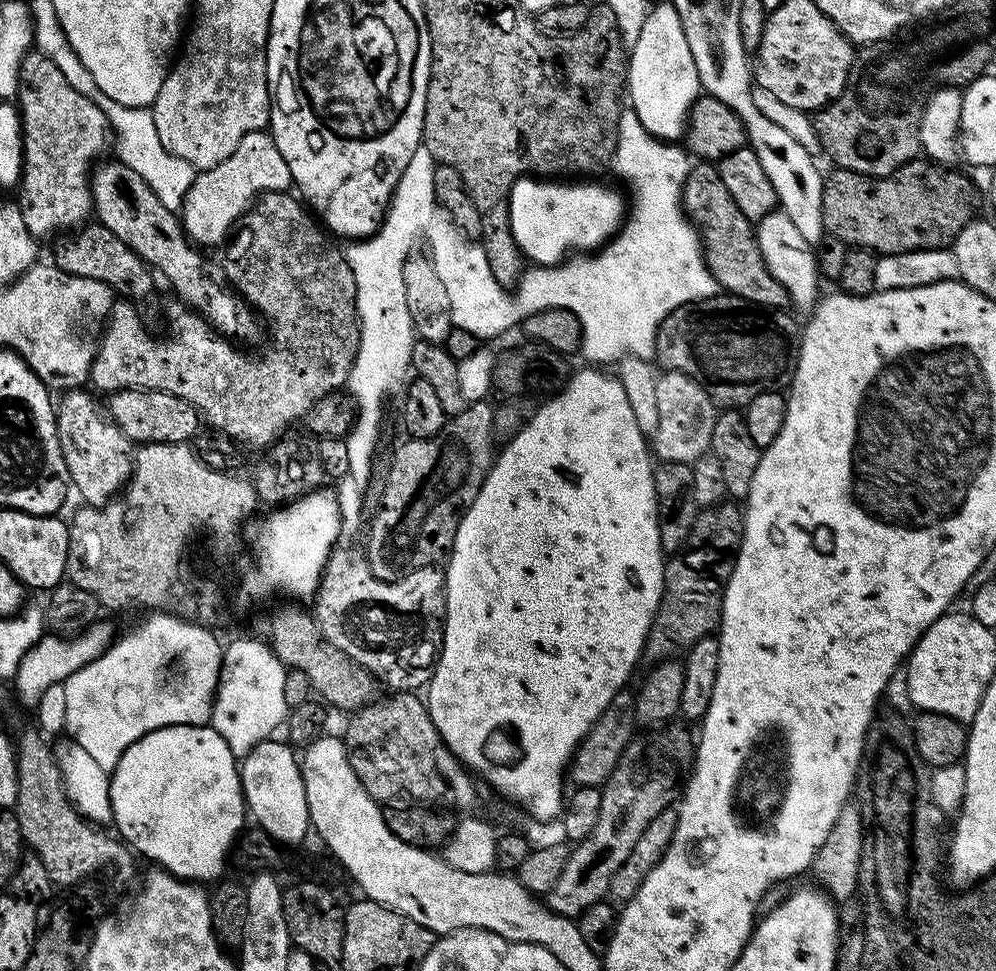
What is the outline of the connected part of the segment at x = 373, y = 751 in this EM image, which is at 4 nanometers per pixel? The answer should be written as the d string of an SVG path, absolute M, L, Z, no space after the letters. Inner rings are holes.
M404 690L399 694L388 694L383 698L377 698L371 704L359 709L351 717L348 724L348 736L346 744L351 751L348 753L350 766L354 774L362 782L366 794L385 809L389 808L415 808L417 806L437 806L445 804L445 809L461 808L461 813L472 814L480 804L480 788L477 777L469 772L445 746L444 739L438 734L434 722L428 713L428 705L419 695Z

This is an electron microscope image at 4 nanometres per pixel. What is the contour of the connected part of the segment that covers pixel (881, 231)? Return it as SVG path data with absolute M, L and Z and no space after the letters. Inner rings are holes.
M917 158L904 164L898 170L894 170L889 176L863 176L860 172L846 170L845 168L833 167L832 173L827 173L824 189L822 190L822 222L824 223L825 233L837 236L853 248L867 248L868 251L879 254L881 257L888 255L906 254L907 251L934 251L936 249L947 249L956 235L962 231L967 224L977 219L980 208L980 192L976 189L976 184L968 176L963 176L957 169L952 166L945 166L935 163L927 158Z

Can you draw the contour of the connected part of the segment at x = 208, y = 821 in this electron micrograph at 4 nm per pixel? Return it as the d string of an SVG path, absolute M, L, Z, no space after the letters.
M203 724L166 726L154 730L134 742L122 758L118 758L118 766L110 774L108 785L112 824L125 845L131 846L137 853L140 851L146 859L156 863L153 865L180 880L216 882L223 877L220 875L224 872L224 863L228 858L230 860L230 853L246 828L246 805L238 757L231 752L222 734Z

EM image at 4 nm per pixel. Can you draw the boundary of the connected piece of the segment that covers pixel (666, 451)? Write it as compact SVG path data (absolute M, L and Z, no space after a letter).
M671 370L656 376L658 398L658 428L654 435L654 452L664 462L682 462L683 464L695 464L699 456L705 455L711 449L712 435L714 434L714 422L718 415L717 405L712 402L712 395L708 393L705 385L698 383L681 372Z

